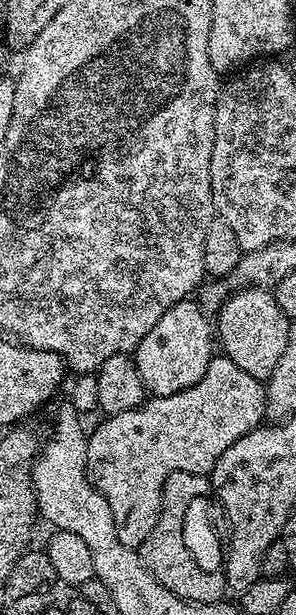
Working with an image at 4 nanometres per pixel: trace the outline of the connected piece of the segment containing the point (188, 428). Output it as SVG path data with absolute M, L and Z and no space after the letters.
M225 354L210 357L208 370L204 370L204 378L200 378L196 386L188 386L188 390L167 396L150 396L136 410L124 410L124 414L106 416L103 424L95 432L89 433L86 442L86 473L108 506L112 506L112 518L116 518L116 534L120 534L120 542L138 550L144 538L152 534L152 526L156 526L156 518L160 514L162 487L168 474L180 470L210 473L220 454L224 454L232 442L244 438L244 434L259 427L265 420L265 383L240 370L240 366L236 366L236 362L229 360Z

